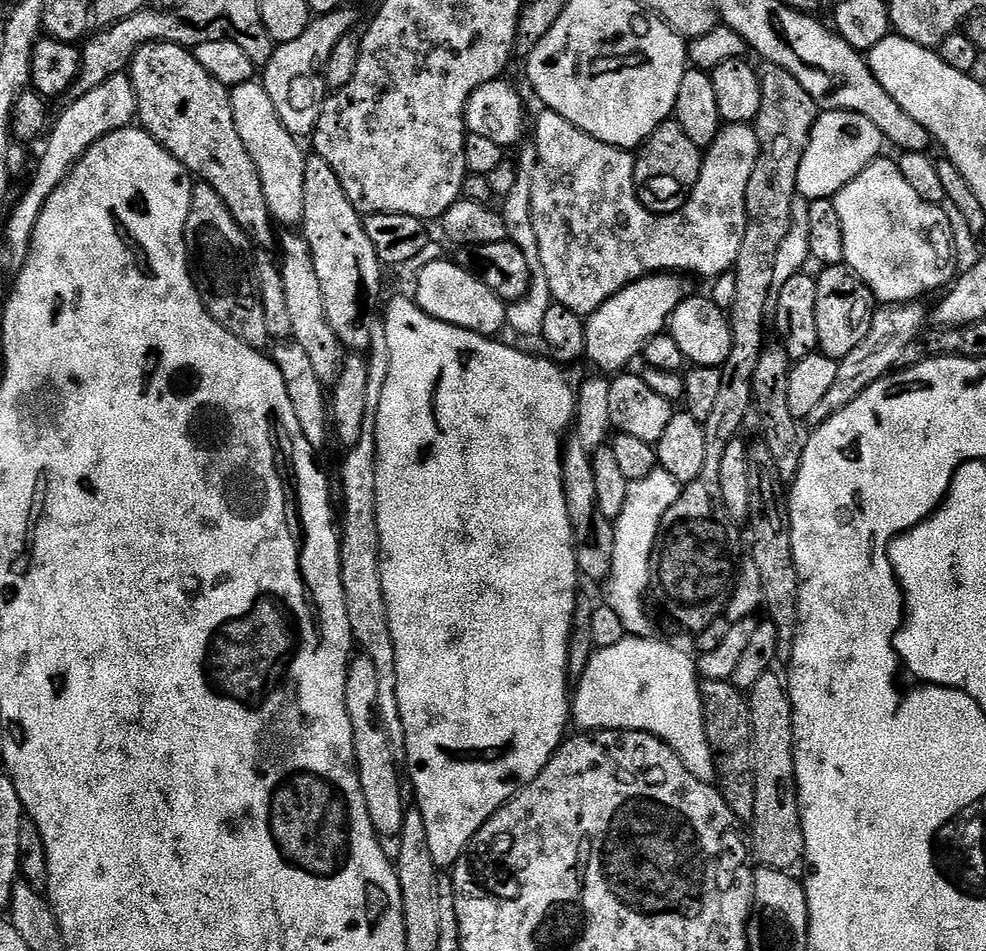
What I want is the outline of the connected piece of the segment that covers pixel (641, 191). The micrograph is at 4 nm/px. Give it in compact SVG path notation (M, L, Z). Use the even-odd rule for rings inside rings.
M675 118L663 120L640 145L636 156L636 169L630 172L636 181L636 197L644 208L657 214L676 212L691 198L694 186L700 181L704 165L702 149L694 146Z

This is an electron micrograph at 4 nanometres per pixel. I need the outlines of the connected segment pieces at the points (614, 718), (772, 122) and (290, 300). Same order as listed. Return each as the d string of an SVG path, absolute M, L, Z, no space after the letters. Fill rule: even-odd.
M630 636L605 648L597 647L590 662L575 685L570 700L570 720L577 729L588 734L597 732L648 732L664 744L668 744L678 754L678 758L702 782L712 784L716 780L716 759L712 757L712 747L704 725L704 698L700 694L701 677L698 664L691 660L680 648L656 640L652 636Z
M775 66L765 67L760 72L760 85L762 86L762 106L758 110L754 121L756 137L760 143L760 153L754 166L754 174L750 178L750 186L746 186L746 210L748 211L748 225L742 242L742 250L738 250L738 258L734 271L738 278L738 291L734 298L734 306L730 310L730 323L732 332L732 345L729 357L726 358L722 374L722 386L718 390L718 398L714 402L714 411L710 418L703 421L706 434L706 466L702 466L702 474L694 478L694 482L683 485L680 490L678 502L666 510L660 523L660 533L656 539L656 548L652 552L652 579L654 592L660 595L664 608L684 628L689 628L692 634L706 630L710 622L721 619L725 615L728 600L732 596L732 585L736 583L738 575L738 559L736 551L740 548L740 536L736 533L737 521L730 518L726 506L722 502L722 485L718 482L718 469L722 462L722 453L732 440L741 435L740 427L744 419L754 408L752 399L752 383L754 382L754 366L758 366L758 358L764 348L764 311L769 311L770 301L773 299L773 275L775 255L782 242L786 241L787 232L792 226L792 203L798 195L798 166L802 166L804 151L808 145L808 135L816 124L818 109L814 98L802 90L798 78L784 68Z
M296 230L279 237L278 269L282 278L282 286L286 290L286 303L290 314L291 339L310 356L314 372L324 386L331 385L338 375L338 361L342 356L340 339L334 334L330 322L326 318L326 302L322 302L322 282L318 282L318 270L314 270L314 258L310 254L310 246L303 235Z

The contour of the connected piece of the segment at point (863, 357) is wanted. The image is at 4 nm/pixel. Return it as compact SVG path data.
M913 302L910 304L884 304L877 307L866 338L862 338L862 342L858 342L858 347L850 350L850 354L846 354L846 358L839 361L838 378L834 378L834 386L830 386L826 398L822 398L820 408L808 415L807 423L809 425L815 426L826 422L838 410L850 406L850 402L854 402L854 398L858 398L858 394L862 394L862 390L869 388L875 380L881 380L883 376L889 375L901 363L906 346L917 343L918 337L921 335L920 327L923 326L924 320L926 324L926 308L924 312L922 305L923 303Z

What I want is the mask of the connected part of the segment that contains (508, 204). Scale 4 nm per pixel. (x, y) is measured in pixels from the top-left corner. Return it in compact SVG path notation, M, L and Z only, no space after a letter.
M524 142L519 145L518 151L520 153L514 156L516 181L513 190L502 198L502 204L504 204L502 215L506 222L508 239L518 246L518 250L522 250L522 254L526 254L526 262L532 271L532 285L521 300L513 300L507 305L508 319L506 324L509 329L512 327L520 336L536 338L539 337L542 330L542 321L546 318L546 310L550 310L554 301L550 290L550 282L546 282L546 274L542 270L542 262L538 254L538 237L534 234L534 218L530 214L530 186L534 186L532 175L538 162L538 150L535 143Z

